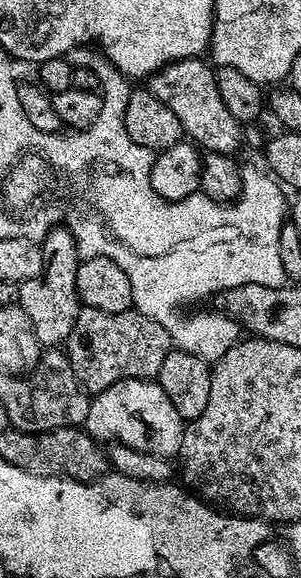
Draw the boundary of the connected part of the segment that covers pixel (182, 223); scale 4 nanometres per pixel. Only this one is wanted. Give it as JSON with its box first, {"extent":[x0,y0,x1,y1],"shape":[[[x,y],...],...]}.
{"extent":[120,173,285,364],"shape":[[[270,173],[255,174],[244,181],[238,198],[230,204],[216,202],[206,194],[198,192],[189,195],[179,202],[171,202],[171,210],[167,210],[167,226],[159,226],[159,230],[167,230],[171,234],[169,252],[157,259],[126,260],[120,265],[121,272],[129,276],[129,288],[133,288],[131,304],[140,310],[149,320],[157,320],[171,333],[176,350],[184,350],[208,364],[214,364],[233,348],[241,338],[241,327],[238,322],[228,318],[222,312],[215,314],[182,314],[179,309],[190,302],[199,302],[202,298],[218,295],[229,288],[237,288],[245,284],[261,284],[262,286],[282,286],[285,279],[281,268],[281,256],[277,252],[277,236],[285,221],[284,187]]]}

